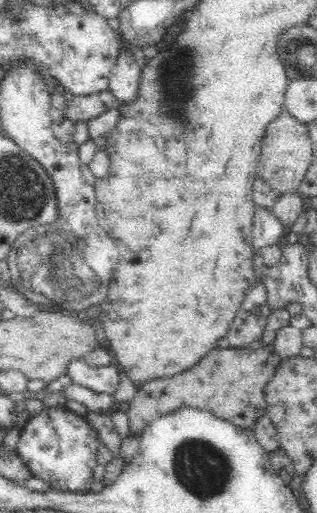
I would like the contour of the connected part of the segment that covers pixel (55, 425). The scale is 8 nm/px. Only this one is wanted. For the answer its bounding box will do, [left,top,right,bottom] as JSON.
[16,407,99,493]

